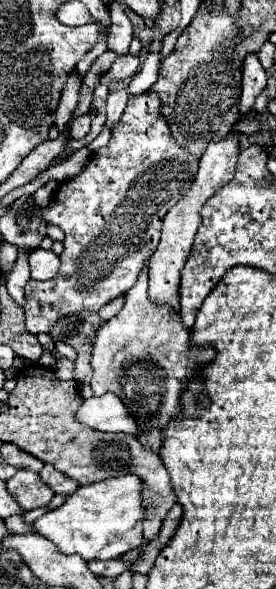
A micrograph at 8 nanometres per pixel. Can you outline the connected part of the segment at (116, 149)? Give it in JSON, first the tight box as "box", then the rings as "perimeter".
{"box":[25,90,199,334],"perimeter":[[[153,90],[149,92],[143,92],[143,94],[137,94],[137,96],[131,96],[129,98],[129,104],[123,112],[123,118],[119,122],[115,122],[115,128],[111,128],[111,140],[105,148],[99,148],[97,152],[93,152],[87,168],[75,176],[73,180],[67,180],[67,182],[61,182],[51,204],[47,208],[41,210],[43,214],[43,220],[49,222],[49,224],[55,224],[59,226],[63,232],[65,232],[65,250],[61,254],[61,270],[59,270],[59,276],[53,278],[51,282],[29,282],[25,286],[25,326],[27,326],[27,332],[31,334],[41,334],[41,332],[47,332],[55,326],[55,322],[63,316],[71,316],[71,314],[77,314],[81,310],[89,310],[89,312],[97,312],[99,308],[103,308],[105,304],[109,304],[111,300],[119,298],[125,294],[127,288],[131,288],[139,276],[139,272],[145,268],[147,260],[151,258],[151,254],[155,252],[157,244],[159,244],[159,236],[161,236],[161,222],[165,218],[165,214],[175,206],[175,202],[179,202],[179,198],[191,188],[191,182],[195,180],[195,174],[197,174],[197,164],[199,164],[199,158],[195,158],[193,154],[187,154],[187,150],[183,150],[175,138],[171,136],[171,130],[167,126],[167,120],[163,120],[161,116],[161,102],[159,102],[159,94],[155,94]]]}

